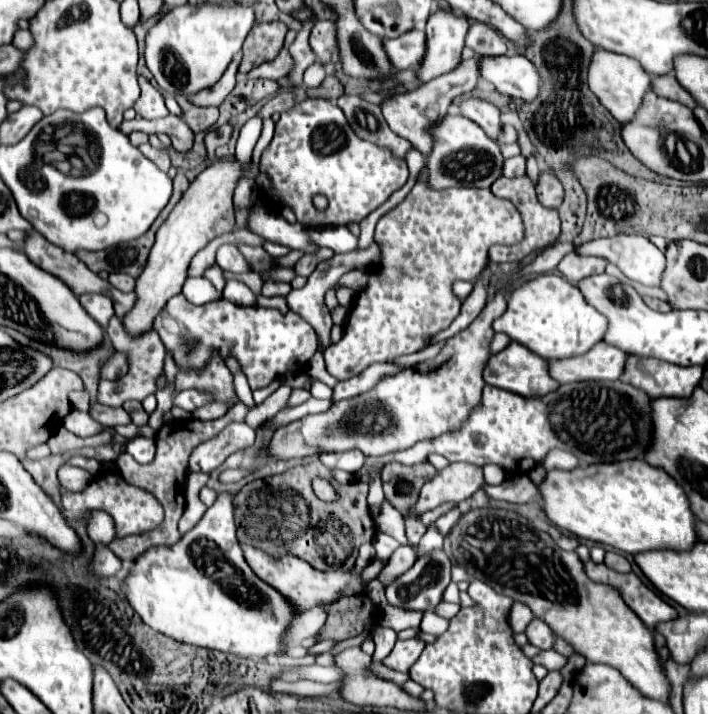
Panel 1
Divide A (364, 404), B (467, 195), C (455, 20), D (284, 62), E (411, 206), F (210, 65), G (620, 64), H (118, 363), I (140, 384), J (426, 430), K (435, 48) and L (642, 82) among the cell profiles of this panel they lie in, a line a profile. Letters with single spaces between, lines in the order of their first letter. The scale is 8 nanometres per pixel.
A J
B E
C K
D
F
G L
H
I

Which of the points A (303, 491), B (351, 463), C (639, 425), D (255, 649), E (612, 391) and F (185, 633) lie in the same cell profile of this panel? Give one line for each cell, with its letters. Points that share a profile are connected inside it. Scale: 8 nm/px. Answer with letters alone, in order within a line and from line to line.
A
B
C E
D F

